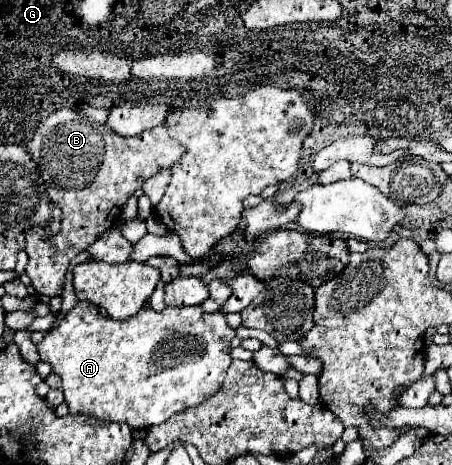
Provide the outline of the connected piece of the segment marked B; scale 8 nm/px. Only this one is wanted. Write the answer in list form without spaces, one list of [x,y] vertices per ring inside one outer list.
[[[68,109],[52,113],[34,133],[26,149],[38,165],[48,197],[62,209],[58,233],[46,235],[40,227],[34,227],[26,235],[26,253],[30,257],[26,275],[38,295],[50,297],[62,295],[68,263],[78,253],[86,251],[104,231],[114,227],[126,199],[134,195],[146,179],[160,169],[170,169],[186,153],[178,141],[170,139],[166,125],[158,125],[134,137],[118,137],[104,123],[90,121]]]

